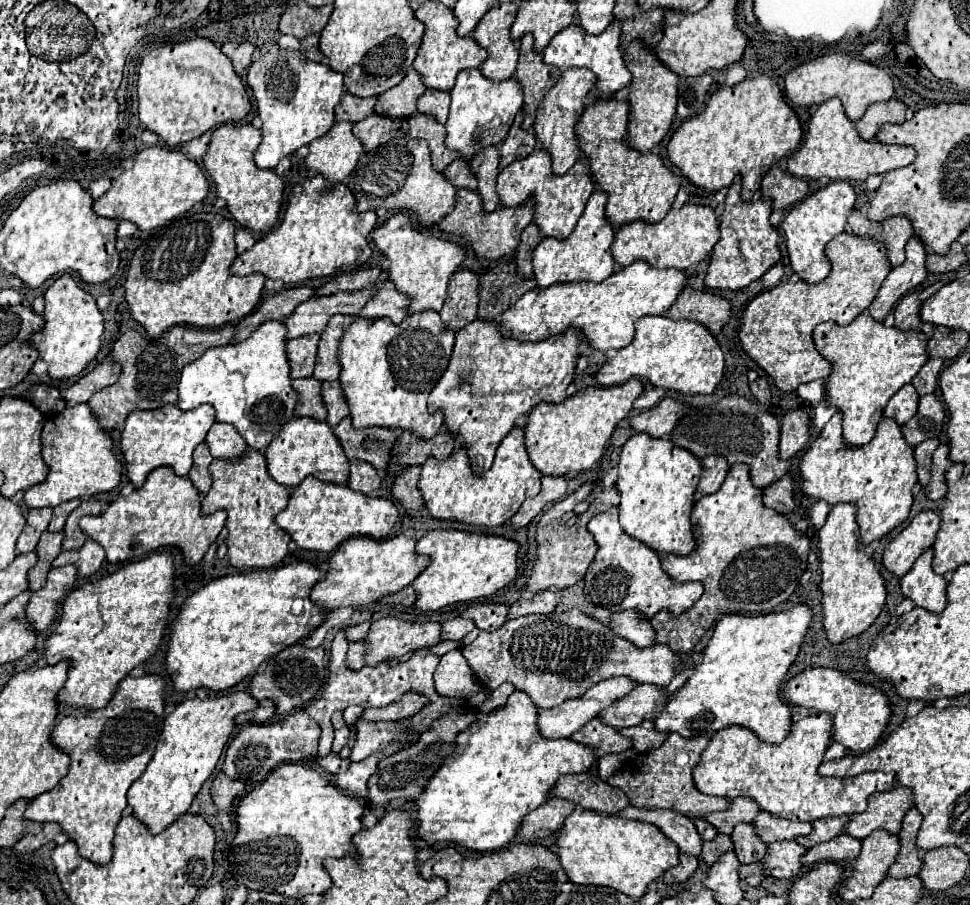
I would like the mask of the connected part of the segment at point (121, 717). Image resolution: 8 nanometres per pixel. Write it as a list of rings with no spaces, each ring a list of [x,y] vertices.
[[[145,674],[145,676],[137,676],[137,678],[131,678],[131,676],[129,676],[129,678],[125,678],[125,680],[119,684],[115,698],[113,698],[105,708],[101,708],[101,710],[81,710],[81,708],[77,708],[73,714],[69,714],[69,716],[61,718],[61,720],[59,720],[59,724],[55,726],[55,730],[53,730],[51,738],[53,738],[55,746],[59,746],[61,750],[65,750],[65,752],[71,756],[69,772],[67,772],[67,776],[65,776],[65,778],[61,778],[61,782],[59,782],[53,790],[49,790],[49,792],[45,792],[45,794],[41,794],[41,796],[37,796],[37,798],[33,798],[33,800],[29,802],[29,806],[27,806],[27,810],[25,810],[25,820],[37,820],[37,822],[59,822],[59,824],[63,826],[63,830],[69,834],[69,838],[77,842],[81,856],[89,858],[91,862],[109,864],[109,862],[111,862],[111,854],[113,854],[115,828],[117,828],[117,824],[119,824],[119,820],[121,820],[121,816],[123,816],[123,812],[125,812],[125,808],[127,808],[127,790],[129,790],[129,788],[131,788],[131,784],[133,784],[133,782],[135,782],[135,780],[145,772],[147,764],[149,764],[149,762],[151,762],[151,758],[153,758],[155,746],[157,746],[157,742],[159,742],[159,738],[161,738],[161,730],[163,730],[163,722],[165,722],[165,700],[163,700],[163,696],[165,696],[165,686],[167,686],[167,684],[165,684],[165,678],[161,678],[161,676],[157,676],[157,674]]]

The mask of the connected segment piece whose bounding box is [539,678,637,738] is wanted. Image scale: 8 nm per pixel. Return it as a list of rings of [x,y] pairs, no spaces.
[[[609,678],[605,682],[599,682],[597,686],[593,686],[593,690],[587,690],[579,698],[571,698],[567,702],[563,702],[561,706],[555,706],[555,708],[539,710],[539,728],[541,728],[541,734],[547,734],[547,738],[569,738],[569,736],[573,736],[591,718],[595,718],[599,712],[603,712],[607,706],[611,706],[617,698],[627,696],[635,686],[637,686],[637,682],[633,682],[631,678]]]

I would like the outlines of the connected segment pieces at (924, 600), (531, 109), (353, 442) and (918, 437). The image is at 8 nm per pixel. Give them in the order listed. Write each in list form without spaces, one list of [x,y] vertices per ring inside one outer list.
[[[927,548],[901,578],[901,590],[903,596],[931,612],[941,612],[947,606],[947,580],[933,572],[933,548]]]
[[[525,34],[519,46],[519,64],[517,64],[517,80],[525,92],[525,120],[523,128],[531,130],[535,122],[535,112],[543,100],[543,96],[555,86],[561,76],[557,66],[549,66],[543,62],[543,54],[537,54],[533,48],[533,34]]]
[[[351,416],[343,418],[339,426],[333,430],[339,442],[345,448],[349,458],[359,458],[373,464],[377,470],[387,470],[393,460],[393,450],[397,446],[397,438],[401,436],[401,428],[353,428]]]
[[[925,394],[919,398],[917,414],[903,424],[903,434],[909,446],[917,446],[927,438],[937,438],[943,432],[945,408],[935,394]]]

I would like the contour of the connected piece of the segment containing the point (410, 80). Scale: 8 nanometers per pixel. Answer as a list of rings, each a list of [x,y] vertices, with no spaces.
[[[409,70],[397,86],[379,94],[377,104],[375,104],[375,112],[391,116],[391,118],[411,116],[417,112],[415,104],[423,92],[425,92],[423,76],[417,70]]]

